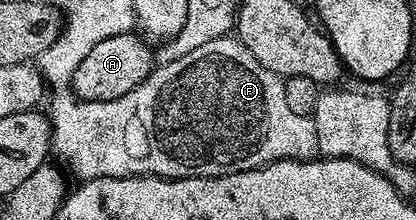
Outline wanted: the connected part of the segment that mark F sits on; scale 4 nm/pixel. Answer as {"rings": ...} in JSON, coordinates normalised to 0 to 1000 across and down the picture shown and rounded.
{"rings":[[[538,168],[534,177],[514,177],[500,186],[493,205],[478,209],[462,232],[442,232],[413,286],[392,286],[365,318],[361,350],[349,368],[339,368],[339,386],[329,386],[329,405],[320,405],[310,423],[300,423],[300,441],[281,441],[272,459],[202,459],[209,486],[180,486],[180,468],[132,468],[132,541],[123,555],[123,645],[127,655],[130,700],[144,705],[156,736],[171,755],[168,791],[183,795],[183,818],[207,823],[214,814],[240,814],[243,805],[320,805],[322,795],[375,795],[389,814],[452,814],[454,805],[531,805],[550,786],[570,786],[572,777],[596,777],[599,768],[618,768],[635,759],[642,741],[654,741],[668,723],[752,723],[760,718],[767,664],[762,659],[762,586],[757,582],[757,545],[745,523],[726,523],[724,514],[704,514],[704,495],[695,495],[695,473],[685,464],[685,386],[673,345],[659,341],[647,314],[637,314],[627,295],[627,277],[618,277],[618,259],[608,259],[608,241],[599,241],[599,223],[587,195],[575,191],[565,168]]]}

